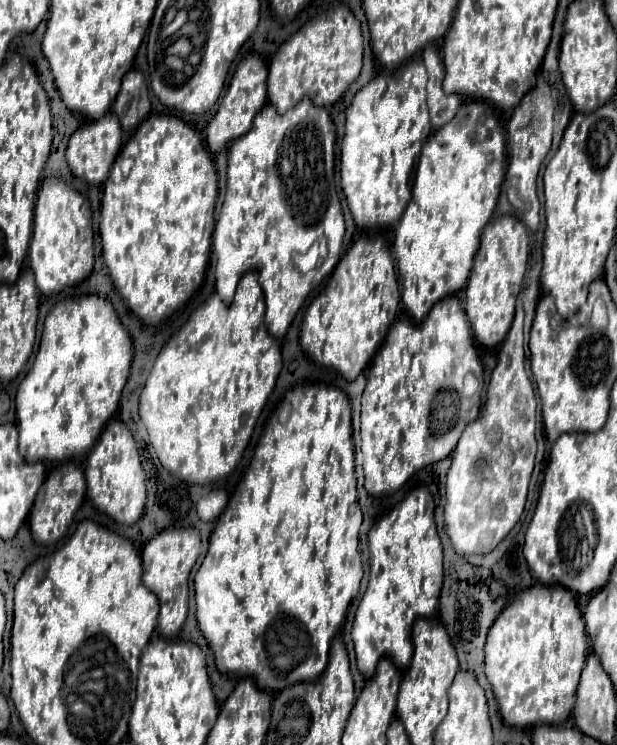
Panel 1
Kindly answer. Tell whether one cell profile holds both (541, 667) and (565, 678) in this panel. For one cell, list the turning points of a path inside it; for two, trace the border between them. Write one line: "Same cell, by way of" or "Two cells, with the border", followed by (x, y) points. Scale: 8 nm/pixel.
Same cell, by way of (560, 686)

